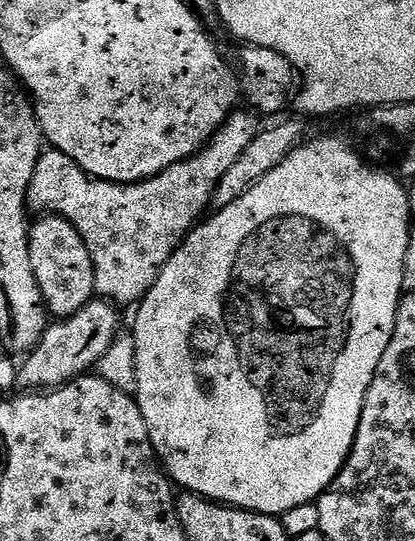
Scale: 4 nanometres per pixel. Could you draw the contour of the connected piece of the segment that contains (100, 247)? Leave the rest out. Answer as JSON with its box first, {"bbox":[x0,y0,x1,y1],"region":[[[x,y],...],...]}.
{"bbox":[26,115,260,305],"region":[[[231,115],[198,154],[143,183],[125,185],[91,179],[64,153],[47,150],[32,173],[26,194],[29,210],[66,219],[78,230],[94,262],[94,290],[103,300],[114,305],[137,304],[146,298],[158,272],[207,214],[206,206],[213,204],[214,190],[224,173],[244,157],[244,149],[258,136],[260,124],[250,115]]]}

